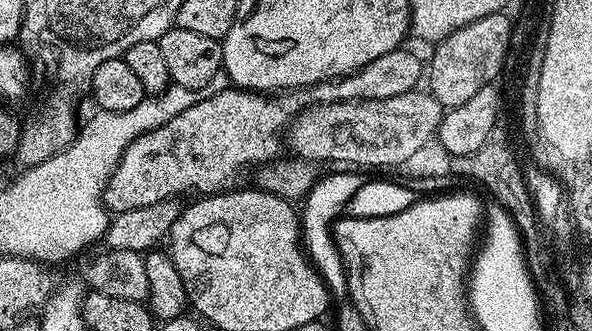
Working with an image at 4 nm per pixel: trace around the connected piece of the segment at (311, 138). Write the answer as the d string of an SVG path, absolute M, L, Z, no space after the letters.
M417 89L411 91L410 93L402 93L398 97L386 97L385 99L345 99L343 101L333 101L331 103L317 103L315 105L308 105L300 111L298 115L293 118L292 122L288 124L286 128L286 147L288 147L293 156L298 159L307 159L308 162L317 165L323 165L324 162L329 159L332 163L349 163L347 165L352 169L364 169L360 167L400 167L403 163L408 163L428 142L433 142L434 136L438 128L440 127L440 122L445 113L445 107L442 106L437 99L432 96L431 91L427 89Z

